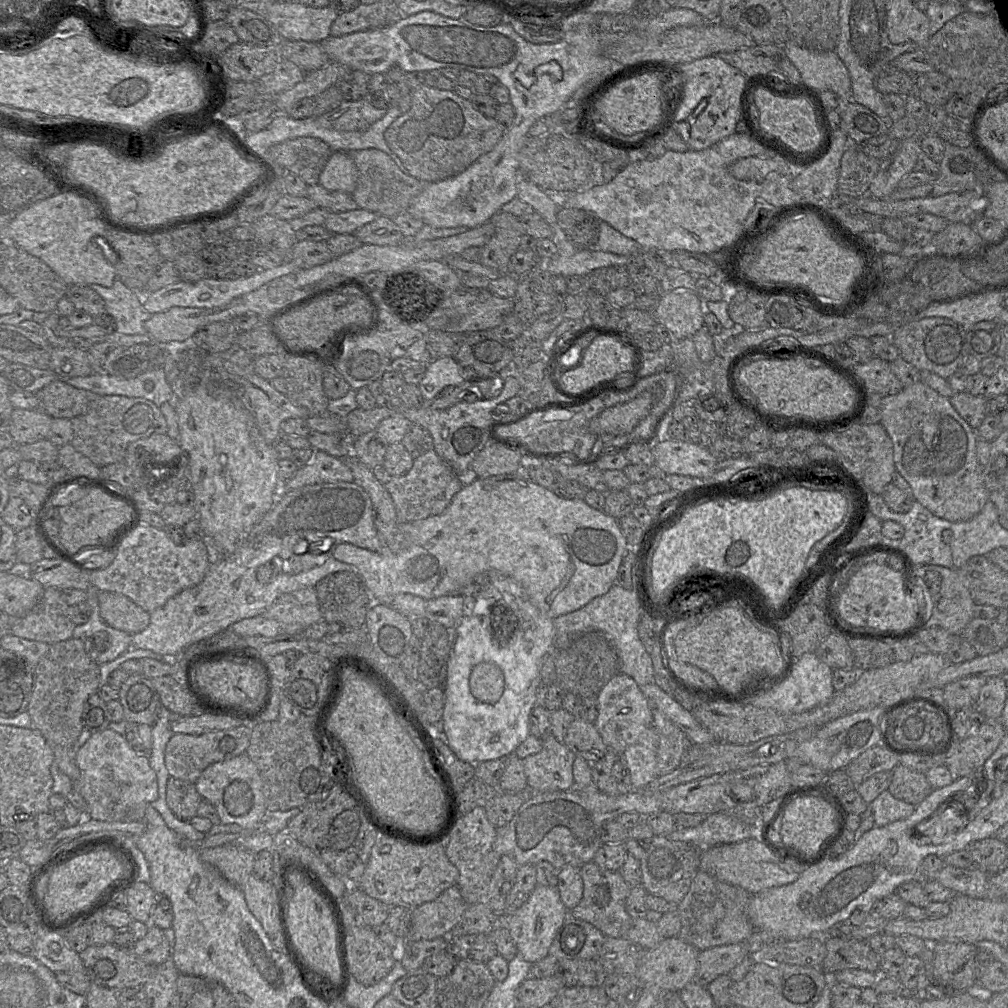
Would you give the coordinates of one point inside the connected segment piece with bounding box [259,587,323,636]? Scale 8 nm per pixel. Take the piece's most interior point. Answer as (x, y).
(295, 611)

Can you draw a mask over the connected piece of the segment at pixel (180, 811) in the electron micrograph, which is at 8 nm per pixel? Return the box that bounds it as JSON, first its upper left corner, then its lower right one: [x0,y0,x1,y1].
[166,777,201,821]

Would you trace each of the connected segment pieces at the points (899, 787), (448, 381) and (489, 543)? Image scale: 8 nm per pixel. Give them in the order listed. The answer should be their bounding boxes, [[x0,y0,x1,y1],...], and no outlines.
[[887,764,933,806],[418,357,464,403],[332,462,629,619]]

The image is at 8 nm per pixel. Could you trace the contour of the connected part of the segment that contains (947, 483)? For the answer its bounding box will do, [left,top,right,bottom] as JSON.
[878,381,989,522]

